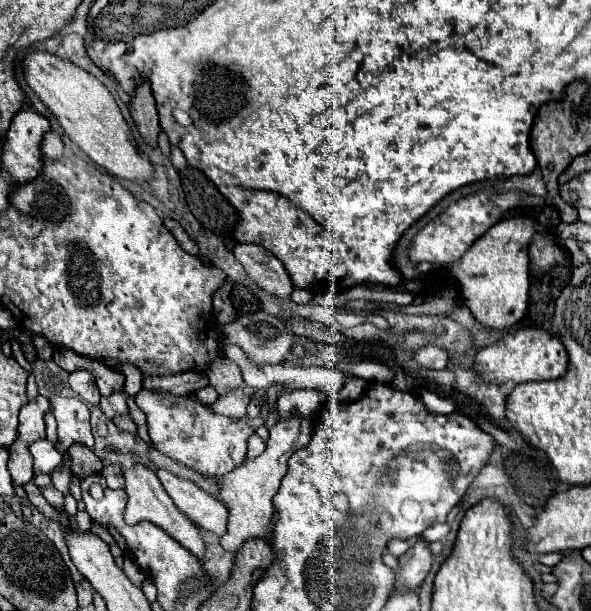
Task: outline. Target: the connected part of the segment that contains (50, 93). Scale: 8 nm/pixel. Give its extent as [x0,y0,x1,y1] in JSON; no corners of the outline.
[24,51,154,183]

